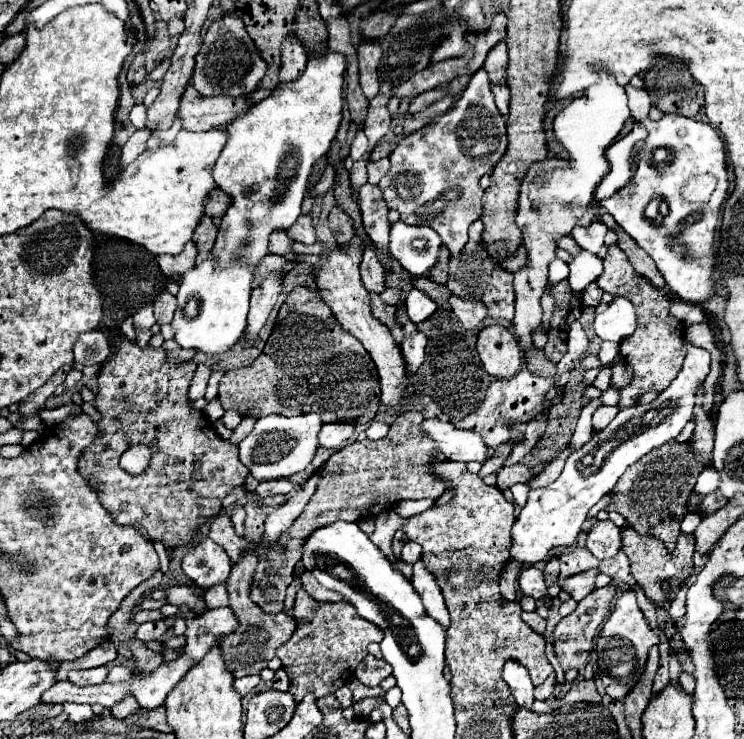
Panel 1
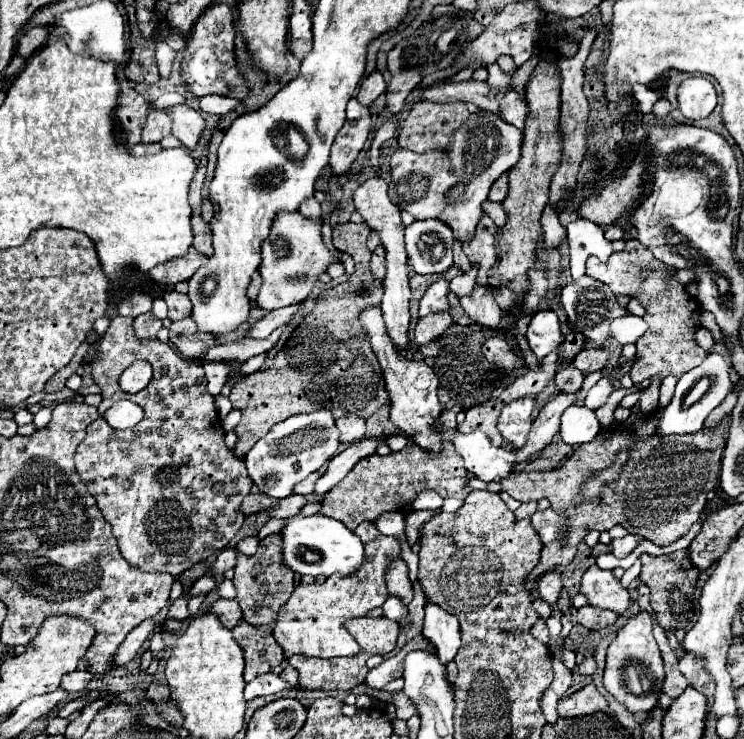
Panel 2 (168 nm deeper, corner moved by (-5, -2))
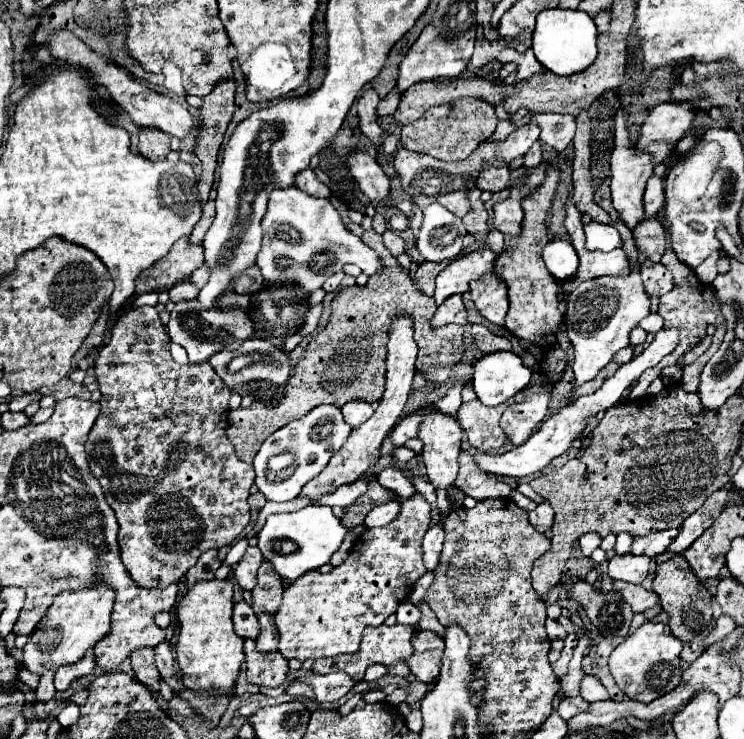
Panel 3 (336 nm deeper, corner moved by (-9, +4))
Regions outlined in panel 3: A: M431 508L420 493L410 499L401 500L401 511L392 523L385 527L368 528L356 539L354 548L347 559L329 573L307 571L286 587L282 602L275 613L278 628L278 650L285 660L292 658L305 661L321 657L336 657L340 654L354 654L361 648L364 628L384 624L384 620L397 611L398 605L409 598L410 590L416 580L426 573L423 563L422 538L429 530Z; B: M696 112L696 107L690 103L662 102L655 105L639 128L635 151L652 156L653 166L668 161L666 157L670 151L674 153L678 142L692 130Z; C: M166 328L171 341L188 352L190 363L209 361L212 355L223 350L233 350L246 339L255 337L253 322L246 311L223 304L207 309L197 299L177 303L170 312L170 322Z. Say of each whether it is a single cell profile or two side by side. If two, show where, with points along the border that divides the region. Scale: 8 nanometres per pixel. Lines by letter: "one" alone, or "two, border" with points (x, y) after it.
A: one
B: one
C: one

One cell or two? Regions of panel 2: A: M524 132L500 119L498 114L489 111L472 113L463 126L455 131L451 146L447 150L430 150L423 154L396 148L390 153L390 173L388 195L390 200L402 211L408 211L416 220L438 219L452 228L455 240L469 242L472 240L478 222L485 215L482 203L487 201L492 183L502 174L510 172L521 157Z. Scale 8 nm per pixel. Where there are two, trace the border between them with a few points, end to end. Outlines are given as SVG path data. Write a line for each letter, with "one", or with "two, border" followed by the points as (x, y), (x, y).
A: one

